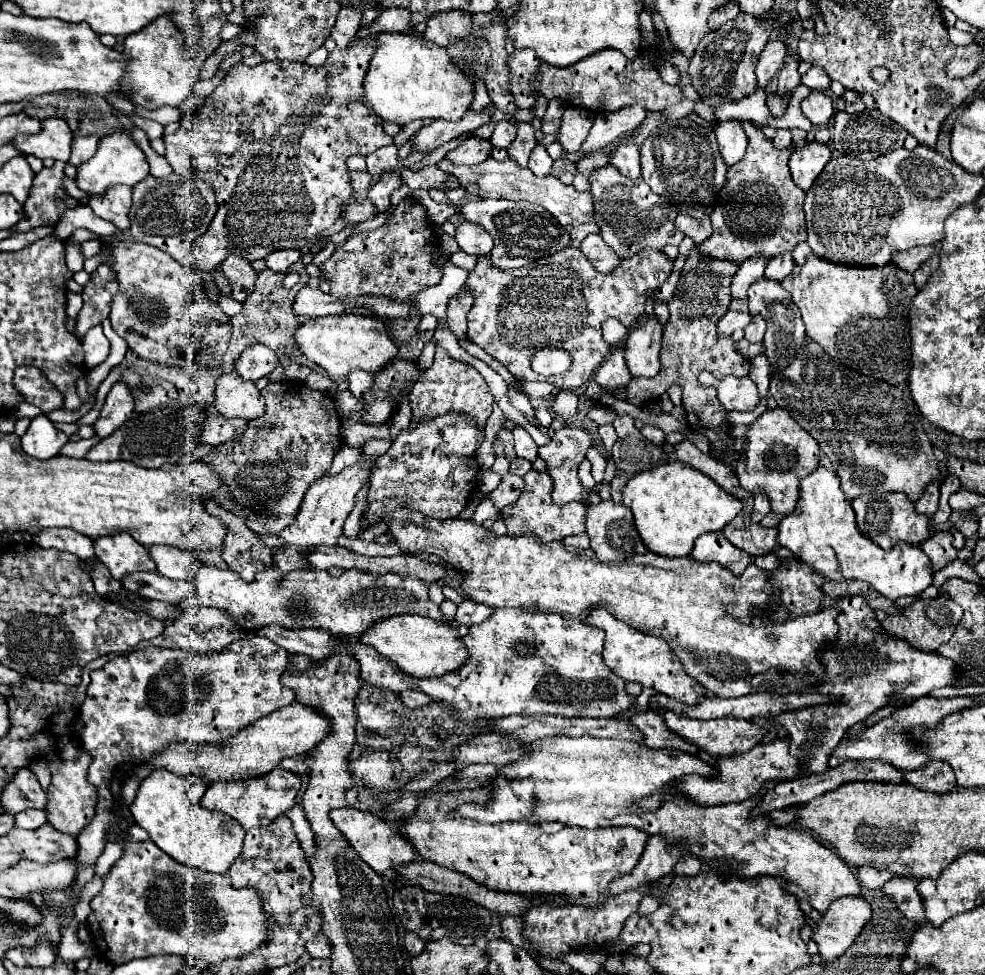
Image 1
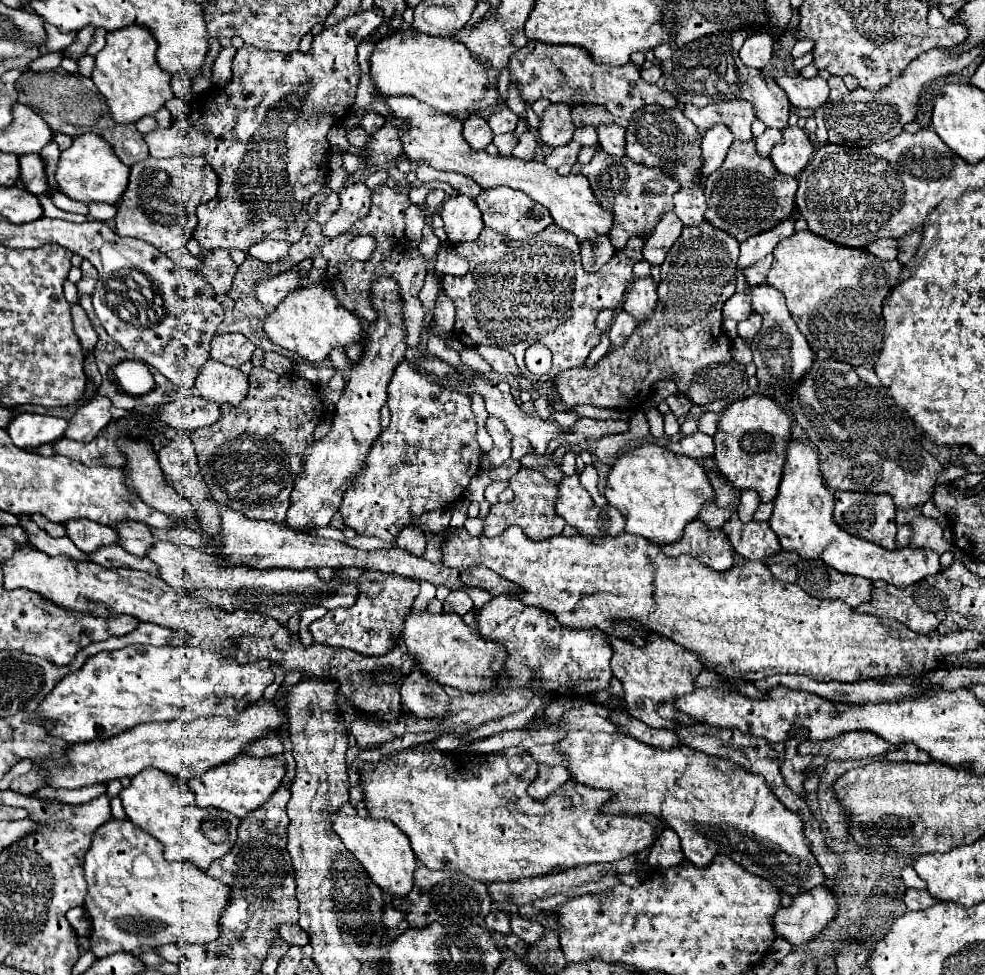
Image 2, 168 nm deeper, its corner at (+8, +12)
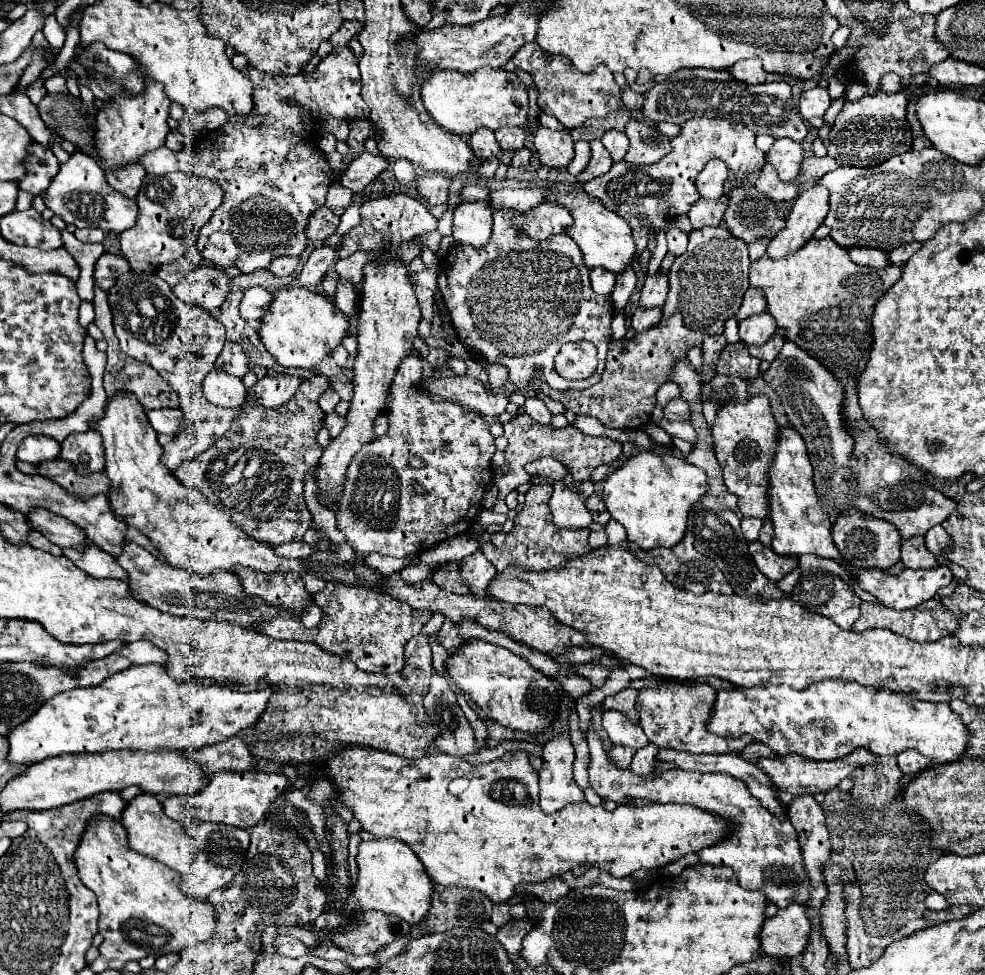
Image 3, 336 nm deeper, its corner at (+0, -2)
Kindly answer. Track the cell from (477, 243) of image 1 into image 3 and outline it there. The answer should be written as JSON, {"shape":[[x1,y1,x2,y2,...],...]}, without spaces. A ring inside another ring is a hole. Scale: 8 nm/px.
{"shape":[[463,201,453,213,453,237,457,243,483,247,491,237,491,207,487,201]]}

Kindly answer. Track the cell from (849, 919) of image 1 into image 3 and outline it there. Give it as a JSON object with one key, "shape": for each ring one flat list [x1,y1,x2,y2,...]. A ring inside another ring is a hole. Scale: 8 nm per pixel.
{"shape":[[791,905,785,909,779,909,775,917,765,919,759,939,761,939,761,951,763,955,771,957,797,957,803,953,803,947,807,945,807,931,811,931,811,925,807,923,803,905]]}

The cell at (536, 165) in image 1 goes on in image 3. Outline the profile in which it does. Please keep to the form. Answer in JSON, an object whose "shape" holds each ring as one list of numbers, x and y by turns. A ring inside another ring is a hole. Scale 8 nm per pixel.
{"shape":[[523,147,523,149,515,151,515,155,513,155,513,159,511,159,511,165,513,165,515,169,517,169,517,167,527,167,529,161,531,161,531,157,533,157,533,153,531,153,527,147]]}

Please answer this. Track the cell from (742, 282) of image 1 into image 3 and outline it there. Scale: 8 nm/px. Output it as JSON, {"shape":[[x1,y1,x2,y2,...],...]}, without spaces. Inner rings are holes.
{"shape":[[815,183,799,193,795,205,787,217,785,229,775,235,767,247,767,253,773,257,783,257,795,253,803,247,813,231,823,223,829,211,829,191,827,187]]}

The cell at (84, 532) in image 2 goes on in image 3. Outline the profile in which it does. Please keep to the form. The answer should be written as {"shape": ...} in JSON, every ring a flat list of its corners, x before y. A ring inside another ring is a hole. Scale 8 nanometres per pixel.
{"shape":[[31,509,27,513,27,523,31,525,31,529,43,533,51,543,55,543,59,547,87,545,87,537,83,535,83,531,79,531,79,527,75,527,75,525,71,525,71,521,67,521,59,515,51,515,43,509]]}

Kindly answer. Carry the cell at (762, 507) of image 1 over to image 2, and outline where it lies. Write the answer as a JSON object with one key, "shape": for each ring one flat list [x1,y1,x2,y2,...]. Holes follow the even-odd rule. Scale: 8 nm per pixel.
{"shape":[[745,489,741,491,741,497,739,497,739,507,737,507,737,515,743,523,751,521,753,519,753,513,757,509,757,505,761,503,759,499,759,493,753,491,753,489]]}

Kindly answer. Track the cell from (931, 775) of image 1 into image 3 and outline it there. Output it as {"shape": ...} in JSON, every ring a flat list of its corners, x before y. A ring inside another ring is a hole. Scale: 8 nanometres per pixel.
{"shape":[[915,749,899,753,897,761,899,761,899,769,905,775,915,775,915,773,919,773,919,771,923,771,923,769,927,769,931,765,931,761,925,755,921,755,919,751,915,751]]}

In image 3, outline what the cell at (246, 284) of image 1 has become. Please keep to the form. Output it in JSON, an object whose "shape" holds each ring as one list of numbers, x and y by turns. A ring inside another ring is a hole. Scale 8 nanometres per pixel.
{"shape":[[201,265,171,289,183,303,197,305,211,313,221,307,223,299,227,299,227,283,231,283,227,273,213,265]]}

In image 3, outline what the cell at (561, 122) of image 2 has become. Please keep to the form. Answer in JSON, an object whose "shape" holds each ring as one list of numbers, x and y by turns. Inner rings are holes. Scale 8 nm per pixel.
{"shape":[[539,127,535,133,535,153,545,167,565,171,567,163,573,159,573,139,567,129,553,131]]}

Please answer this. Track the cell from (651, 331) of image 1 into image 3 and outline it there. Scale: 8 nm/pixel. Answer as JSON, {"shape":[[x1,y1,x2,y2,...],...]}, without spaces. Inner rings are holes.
{"shape":[[657,271,655,275,645,277,645,285,641,289,641,307,661,307,663,299,667,295,667,275,663,271]]}

